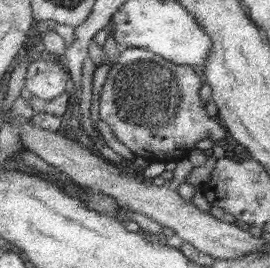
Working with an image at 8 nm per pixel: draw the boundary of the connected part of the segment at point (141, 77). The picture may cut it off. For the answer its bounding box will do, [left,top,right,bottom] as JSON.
[99,48,226,164]

